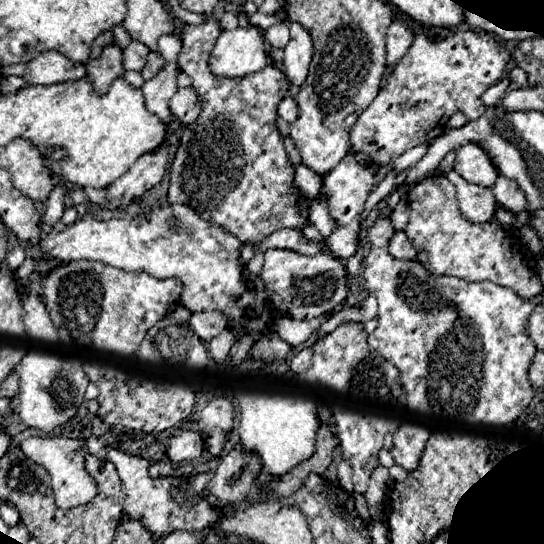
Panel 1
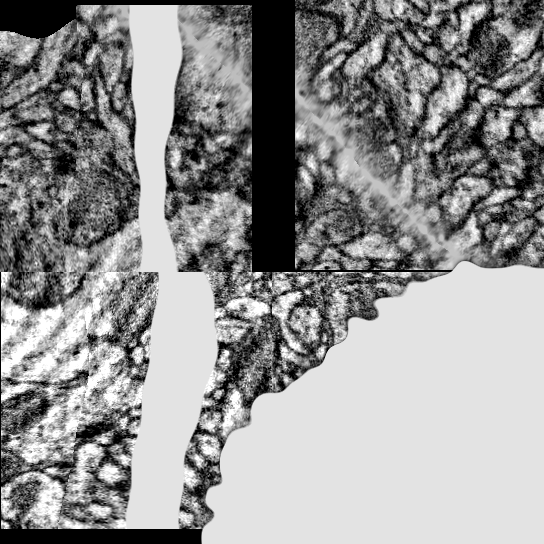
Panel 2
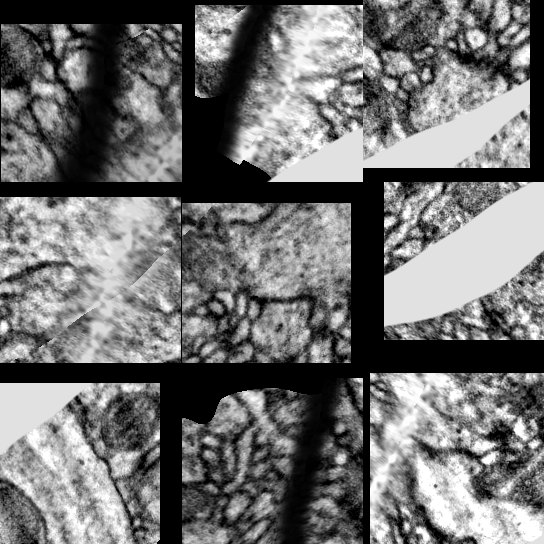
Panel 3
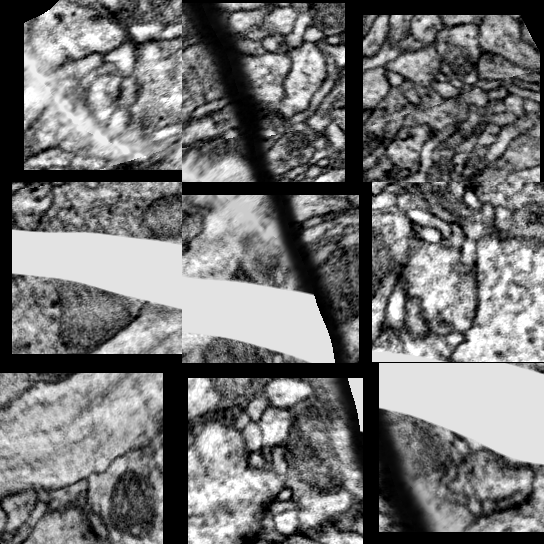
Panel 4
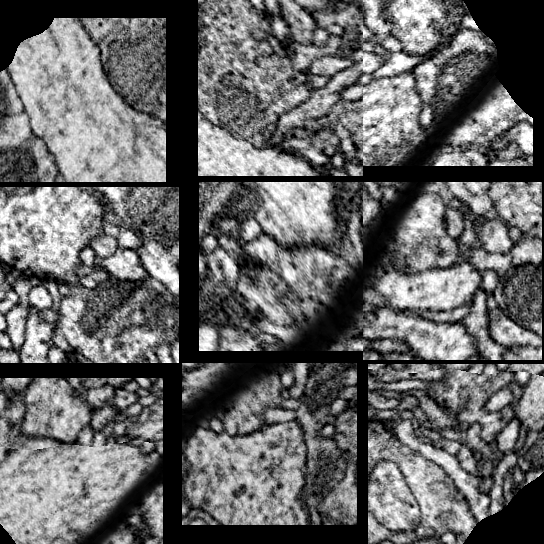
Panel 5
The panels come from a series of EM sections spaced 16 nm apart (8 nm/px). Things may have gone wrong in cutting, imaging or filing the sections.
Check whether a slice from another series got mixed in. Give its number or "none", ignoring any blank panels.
1

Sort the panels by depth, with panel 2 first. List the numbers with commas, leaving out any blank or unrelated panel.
2, 4, 3, 5

